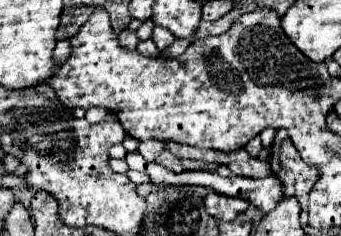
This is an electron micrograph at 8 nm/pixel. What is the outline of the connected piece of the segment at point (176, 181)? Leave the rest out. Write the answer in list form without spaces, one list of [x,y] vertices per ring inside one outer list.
[[[128,153],[126,155],[126,161],[128,161],[128,167],[134,169],[134,171],[144,171],[146,175],[150,175],[150,181],[152,183],[168,183],[168,185],[206,185],[210,187],[212,191],[216,193],[224,193],[228,197],[242,197],[246,201],[250,201],[252,205],[256,205],[258,209],[262,209],[264,213],[272,211],[276,207],[276,201],[280,201],[280,197],[284,195],[284,189],[282,189],[282,183],[280,179],[276,179],[274,175],[272,177],[266,177],[266,179],[248,179],[248,177],[238,177],[238,175],[230,175],[230,177],[220,177],[218,173],[210,173],[210,171],[182,171],[182,173],[172,173],[168,169],[164,169],[162,165],[158,163],[150,163],[146,161],[140,153]]]

